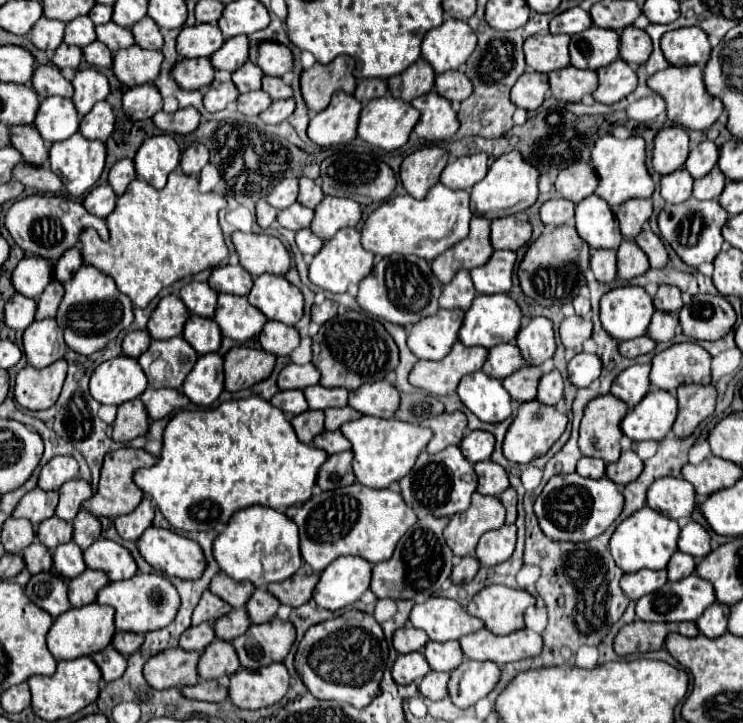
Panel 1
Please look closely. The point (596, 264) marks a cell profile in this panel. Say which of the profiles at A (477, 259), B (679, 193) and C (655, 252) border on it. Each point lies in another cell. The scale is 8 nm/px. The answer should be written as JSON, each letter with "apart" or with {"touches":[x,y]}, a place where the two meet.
{"A":"apart","B":"apart","C":"apart"}

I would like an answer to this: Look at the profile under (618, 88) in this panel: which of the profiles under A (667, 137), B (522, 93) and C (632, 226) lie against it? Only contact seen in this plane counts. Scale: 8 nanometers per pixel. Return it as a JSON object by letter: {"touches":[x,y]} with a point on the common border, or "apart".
{"A":"apart","B":"apart","C":"apart"}

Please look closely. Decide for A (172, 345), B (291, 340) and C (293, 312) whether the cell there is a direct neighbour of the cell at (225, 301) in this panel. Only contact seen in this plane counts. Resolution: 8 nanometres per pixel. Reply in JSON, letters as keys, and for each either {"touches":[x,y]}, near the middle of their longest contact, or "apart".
{"A":"apart","B":{"touches":[261,329]},"C":{"touches":[256,308]}}

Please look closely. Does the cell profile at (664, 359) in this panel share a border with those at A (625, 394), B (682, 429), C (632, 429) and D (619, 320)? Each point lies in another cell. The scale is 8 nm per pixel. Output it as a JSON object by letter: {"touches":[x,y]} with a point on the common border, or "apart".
{"A":{"touches":[649,376]},"B":{"touches":[692,384]},"C":{"touches":[664,389]},"D":"apart"}

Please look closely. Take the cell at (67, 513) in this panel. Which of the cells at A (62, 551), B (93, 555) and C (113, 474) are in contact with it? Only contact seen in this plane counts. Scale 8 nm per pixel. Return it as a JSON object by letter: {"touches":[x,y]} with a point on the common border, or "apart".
{"A":"apart","B":"apart","C":{"touches":[86,501]}}

